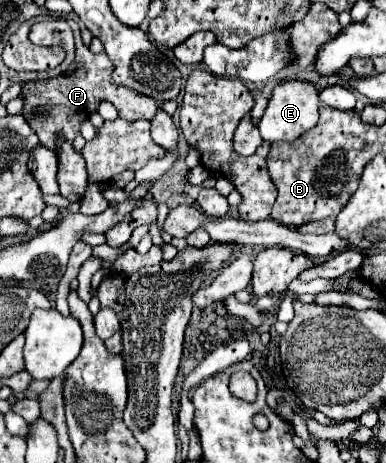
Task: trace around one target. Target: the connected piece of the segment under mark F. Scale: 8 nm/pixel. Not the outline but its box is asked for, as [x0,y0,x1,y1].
[22,19,158,153]

